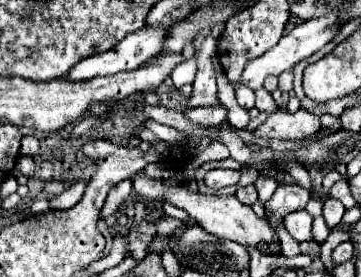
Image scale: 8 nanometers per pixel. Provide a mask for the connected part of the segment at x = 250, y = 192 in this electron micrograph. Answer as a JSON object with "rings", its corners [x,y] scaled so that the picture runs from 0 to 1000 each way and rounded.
{"rings":[[[684,668],[684,675],[657,682],[651,711],[657,711],[668,733],[684,733],[684,740],[712,733],[712,718],[717,718],[717,711],[712,711],[712,682],[706,682],[706,668]]]}

